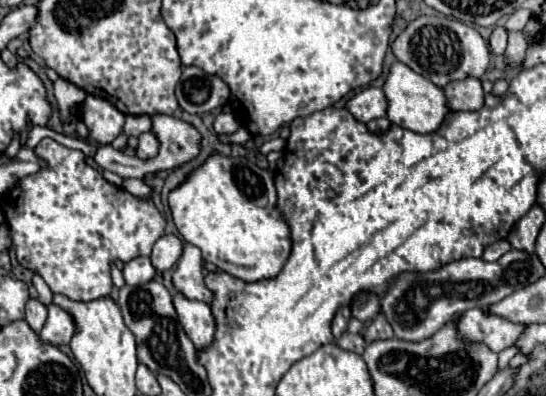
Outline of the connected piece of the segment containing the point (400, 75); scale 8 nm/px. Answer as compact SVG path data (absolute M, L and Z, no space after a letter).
M401 62L391 64L389 76L383 84L383 92L387 98L387 118L393 124L413 130L417 134L435 132L443 122L443 116L449 112L449 108L445 108L445 94L441 92L441 88Z

